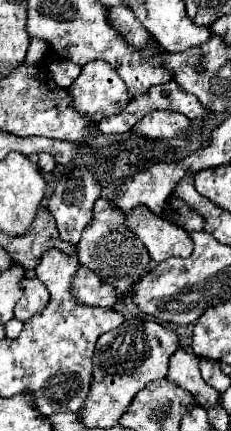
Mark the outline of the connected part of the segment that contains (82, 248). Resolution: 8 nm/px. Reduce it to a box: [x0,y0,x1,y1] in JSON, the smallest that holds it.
[77,199,151,297]

